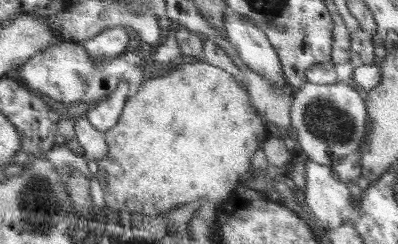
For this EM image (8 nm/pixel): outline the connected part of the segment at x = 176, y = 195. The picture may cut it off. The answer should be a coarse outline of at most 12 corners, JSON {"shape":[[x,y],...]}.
{"shape":[[201,58],[148,79],[104,134],[111,209],[229,199],[267,139]]}

